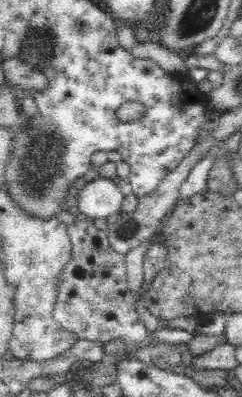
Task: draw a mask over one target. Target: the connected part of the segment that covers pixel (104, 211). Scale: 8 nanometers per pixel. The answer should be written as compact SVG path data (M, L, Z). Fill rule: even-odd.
M96 177L78 191L78 211L88 220L105 219L121 210L125 194L110 178Z

